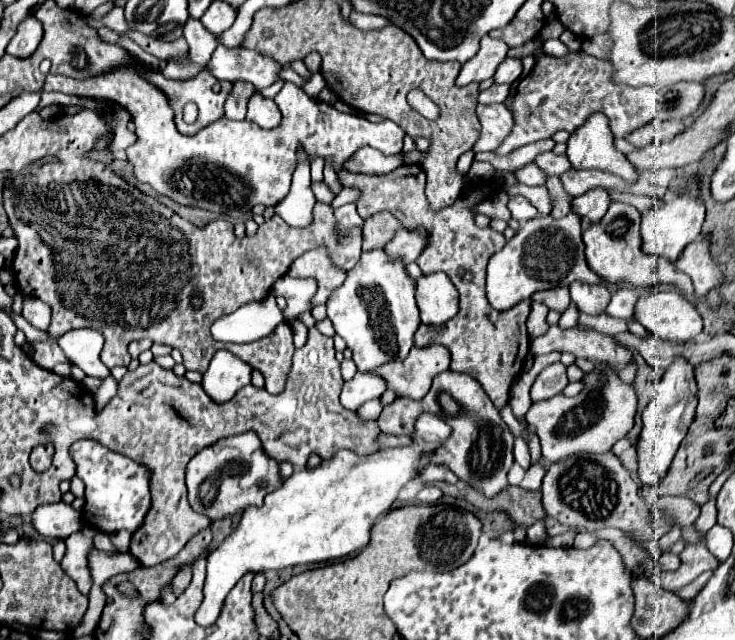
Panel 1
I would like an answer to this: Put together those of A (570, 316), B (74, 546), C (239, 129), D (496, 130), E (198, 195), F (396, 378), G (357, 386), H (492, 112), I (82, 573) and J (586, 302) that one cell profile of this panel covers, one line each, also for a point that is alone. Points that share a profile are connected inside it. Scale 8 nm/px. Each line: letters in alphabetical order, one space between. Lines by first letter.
A
B I
C E
D H
F
G
J

